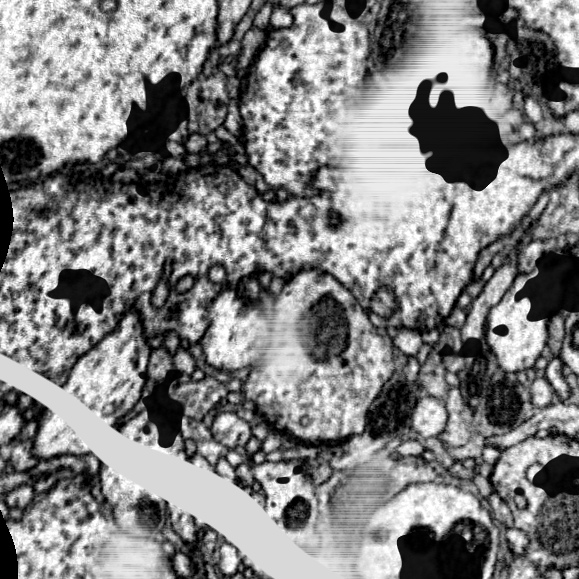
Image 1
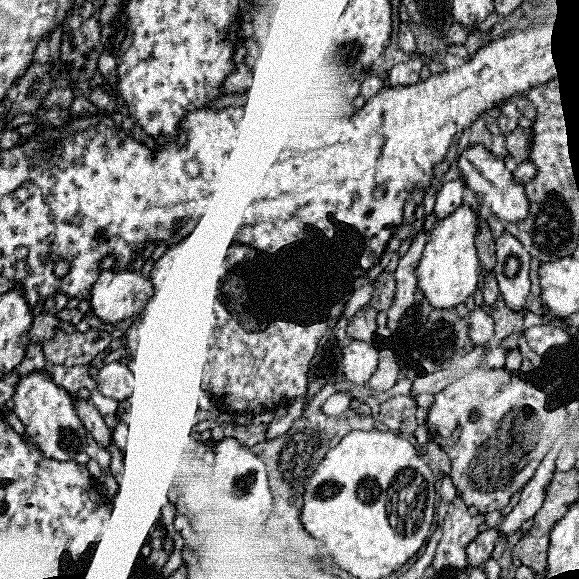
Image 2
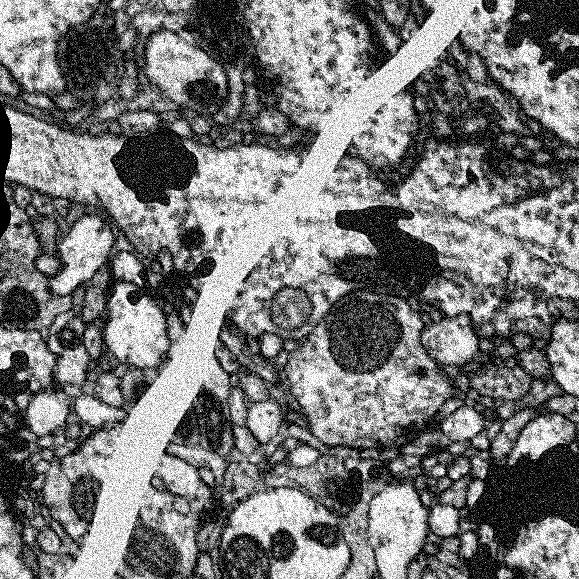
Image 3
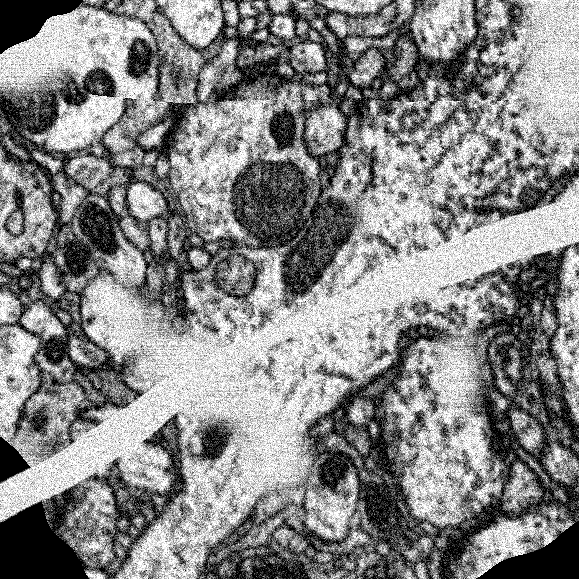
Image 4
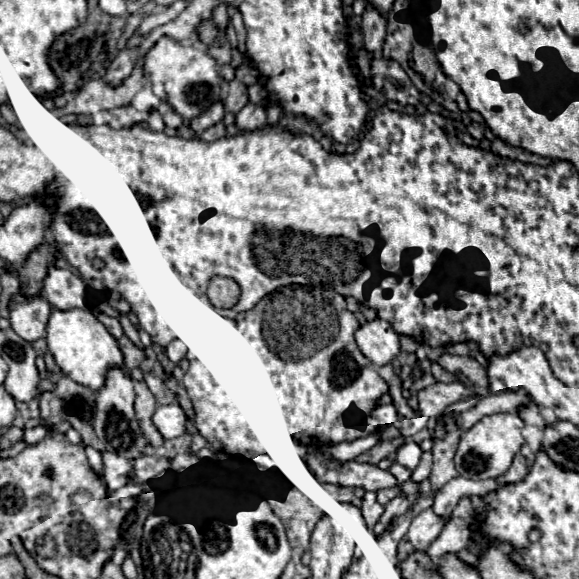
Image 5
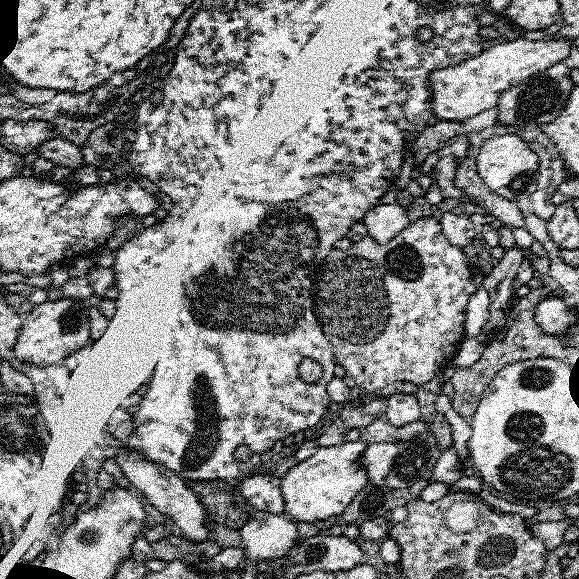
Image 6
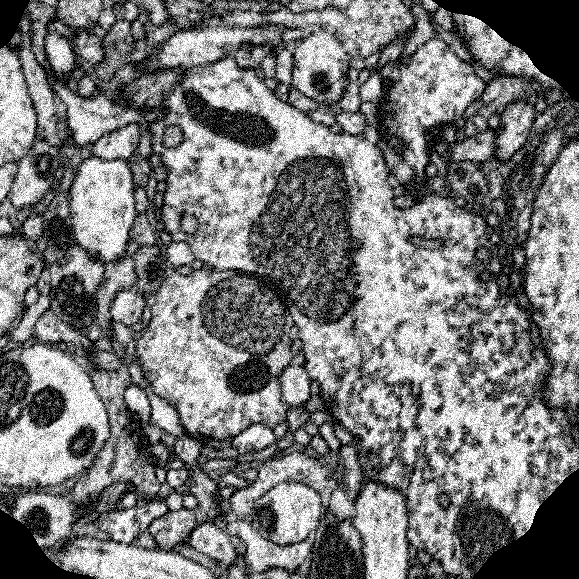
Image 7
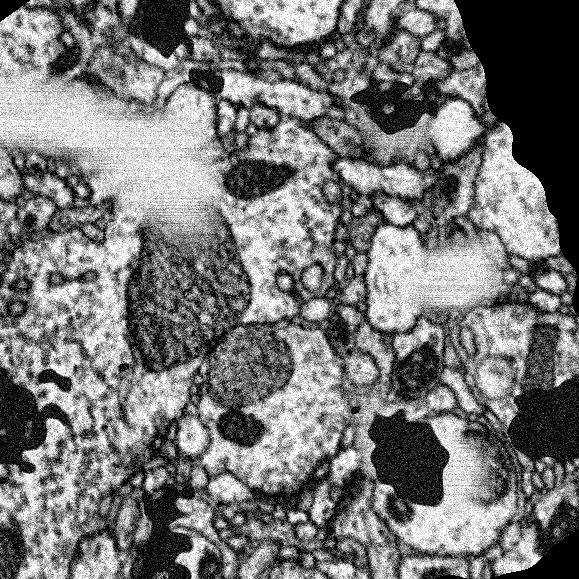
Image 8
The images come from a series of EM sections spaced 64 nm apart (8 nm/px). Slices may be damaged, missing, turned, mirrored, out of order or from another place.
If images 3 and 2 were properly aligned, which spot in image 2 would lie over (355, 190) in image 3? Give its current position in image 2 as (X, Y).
(191, 142)

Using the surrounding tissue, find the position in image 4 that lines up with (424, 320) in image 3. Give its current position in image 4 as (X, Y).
(321, 168)

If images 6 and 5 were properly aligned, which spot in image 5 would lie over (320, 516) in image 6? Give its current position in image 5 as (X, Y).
(58, 354)

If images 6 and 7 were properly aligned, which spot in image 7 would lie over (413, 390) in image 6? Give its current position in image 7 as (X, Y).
(135, 323)

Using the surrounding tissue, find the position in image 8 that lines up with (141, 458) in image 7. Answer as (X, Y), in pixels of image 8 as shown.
(339, 516)

